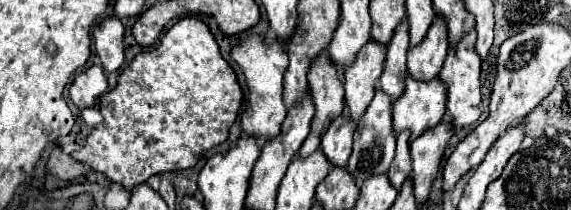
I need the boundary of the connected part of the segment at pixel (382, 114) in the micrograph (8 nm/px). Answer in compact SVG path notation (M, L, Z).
M376 89L376 95L372 103L368 105L366 113L358 121L358 127L354 131L354 149L348 159L348 173L356 179L358 185L362 185L366 179L374 175L384 175L388 173L394 155L396 155L396 135L392 131L392 109L390 109L390 99L384 95L380 89Z

